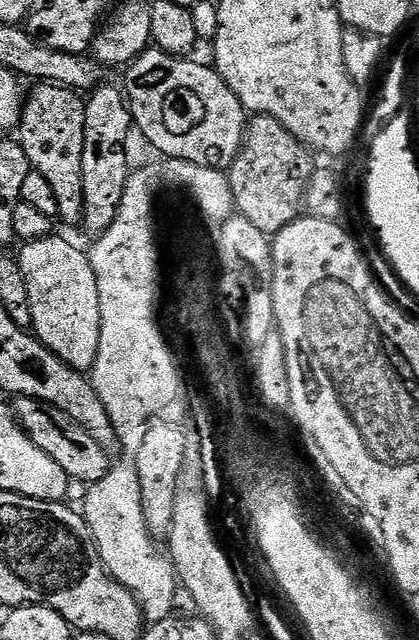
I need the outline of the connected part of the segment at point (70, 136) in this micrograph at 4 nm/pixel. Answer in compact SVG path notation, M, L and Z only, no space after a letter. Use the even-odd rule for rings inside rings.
M42 82L33 85L33 90L27 91L24 107L21 112L20 124L18 127L18 141L20 147L26 152L28 163L32 165L34 170L37 170L42 176L46 176L46 180L50 183L54 191L54 197L58 200L58 212L60 213L59 221L65 222L68 226L79 227L84 220L84 185L82 184L82 148L84 147L84 104L85 99L81 97L77 91L68 89L67 86L58 86L55 82Z

